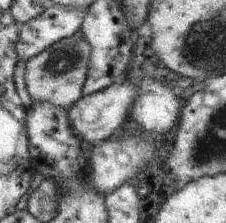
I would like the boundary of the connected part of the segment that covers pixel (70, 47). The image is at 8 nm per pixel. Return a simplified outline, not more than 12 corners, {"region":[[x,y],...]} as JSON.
{"region":[[78,30],[26,62],[34,102],[83,96],[91,45]]}

